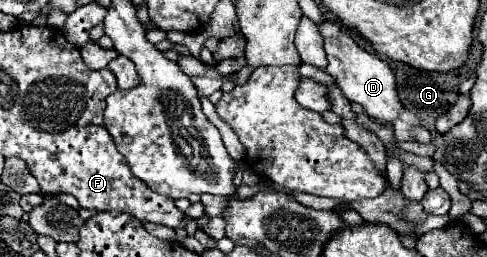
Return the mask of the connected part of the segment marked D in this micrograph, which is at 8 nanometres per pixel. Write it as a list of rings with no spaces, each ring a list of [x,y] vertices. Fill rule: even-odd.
[[[332,22],[322,24],[320,34],[324,36],[324,50],[328,56],[326,70],[328,70],[328,74],[332,74],[336,78],[342,94],[350,102],[358,102],[366,110],[366,114],[372,120],[376,120],[378,124],[392,126],[400,118],[404,104],[398,98],[398,88],[396,88],[396,80],[394,80],[390,66],[384,60],[380,60],[376,54],[370,54],[364,48],[360,48],[358,42],[348,32],[344,32],[340,26],[336,26]]]

